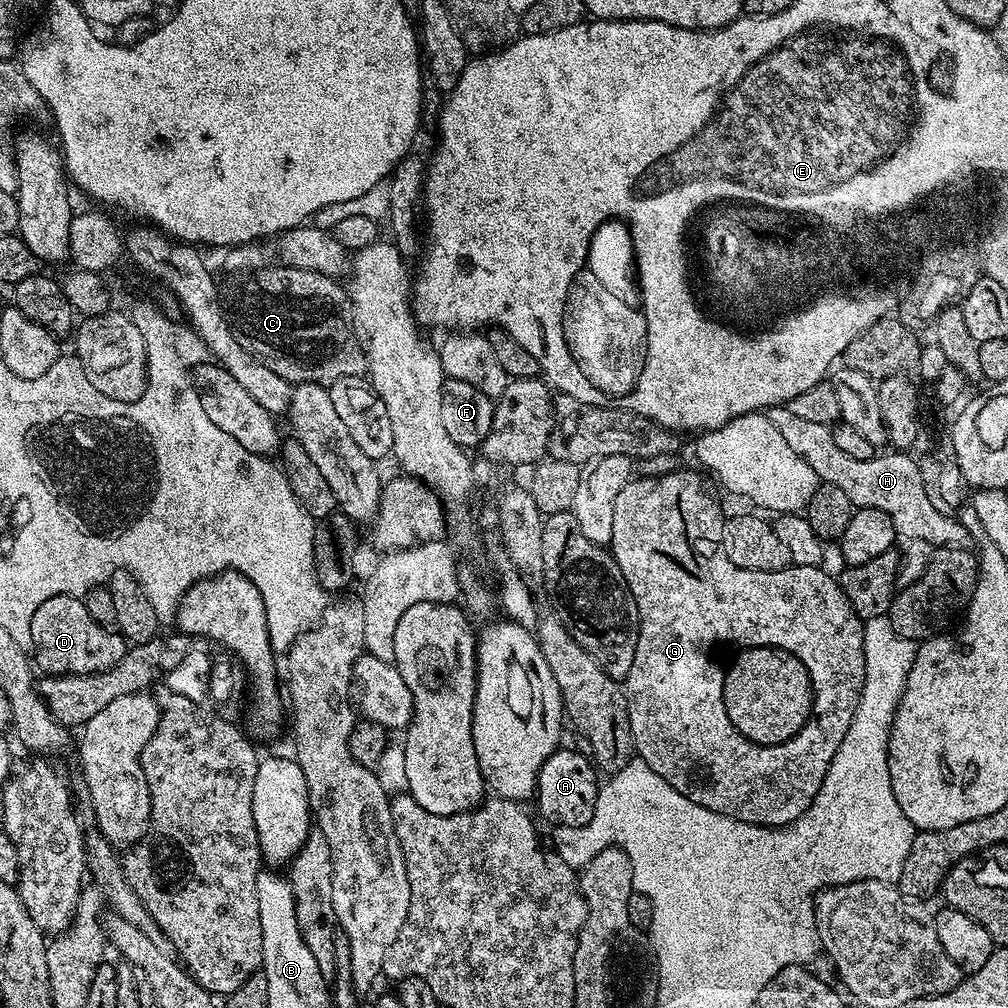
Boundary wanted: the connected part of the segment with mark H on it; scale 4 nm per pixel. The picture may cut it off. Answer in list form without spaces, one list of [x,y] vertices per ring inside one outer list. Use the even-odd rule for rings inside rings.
[[[776,405],[769,408],[766,415],[772,425],[782,434],[786,444],[807,462],[812,475],[817,476],[821,484],[838,486],[838,490],[843,490],[846,493],[846,498],[850,498],[853,509],[873,508],[874,510],[882,510],[882,514],[886,514],[890,518],[897,537],[903,538],[905,541],[921,540],[922,542],[930,542],[933,546],[943,546],[945,548],[958,548],[969,543],[968,531],[960,525],[959,519],[956,516],[938,514],[938,510],[931,504],[930,498],[926,498],[926,486],[922,486],[919,463],[915,459],[911,460],[907,451],[888,450],[885,456],[873,454],[873,456],[865,460],[850,458],[850,454],[844,453],[835,445],[832,428],[829,425],[807,421],[806,418],[791,413],[787,405]]]

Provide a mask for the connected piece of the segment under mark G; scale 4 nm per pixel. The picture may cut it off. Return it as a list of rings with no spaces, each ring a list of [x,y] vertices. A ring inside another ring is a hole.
[[[677,470],[662,477],[648,477],[629,480],[628,485],[618,494],[614,502],[614,534],[610,551],[620,573],[628,586],[628,593],[636,603],[640,615],[640,637],[634,650],[634,663],[630,666],[630,674],[622,682],[628,717],[630,718],[630,734],[635,755],[654,770],[678,794],[690,798],[690,802],[698,802],[698,806],[706,806],[706,810],[714,810],[718,814],[726,814],[751,824],[765,824],[767,828],[781,828],[783,824],[794,822],[814,802],[822,782],[826,778],[826,770],[830,770],[830,762],[834,762],[834,754],[838,754],[838,746],[842,746],[842,738],[846,738],[846,730],[850,730],[850,718],[854,718],[854,710],[858,710],[858,698],[862,694],[862,686],[866,678],[866,662],[864,661],[864,621],[850,606],[846,594],[840,588],[840,581],[835,575],[831,576],[820,566],[802,566],[792,564],[782,570],[767,572],[766,570],[746,570],[734,566],[726,554],[723,541],[726,516],[720,513],[716,500],[704,489],[700,481],[701,473]],[[745,648],[781,648],[783,652],[794,654],[806,666],[808,677],[812,683],[812,715],[808,717],[802,730],[781,744],[755,744],[748,740],[730,722],[724,705],[724,674],[726,660],[720,657],[720,652],[731,653],[733,650]]]

